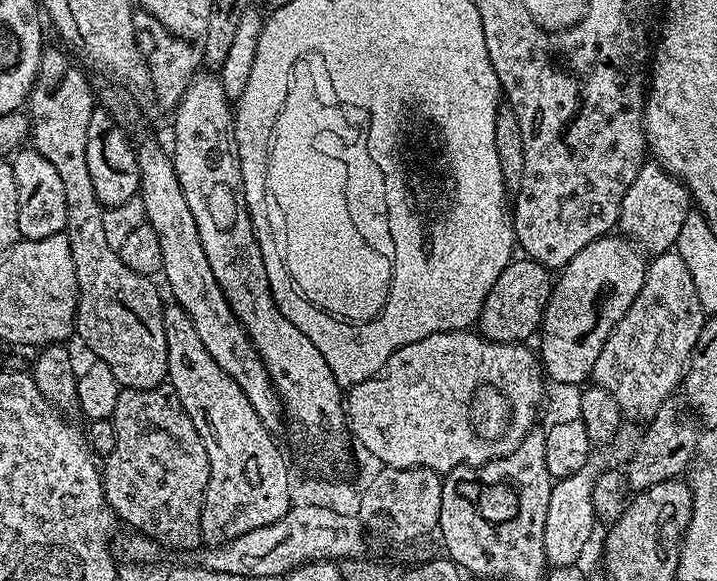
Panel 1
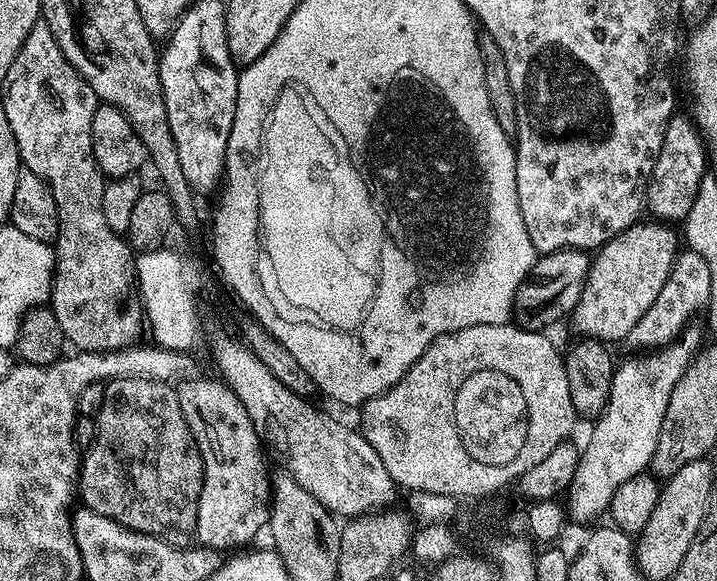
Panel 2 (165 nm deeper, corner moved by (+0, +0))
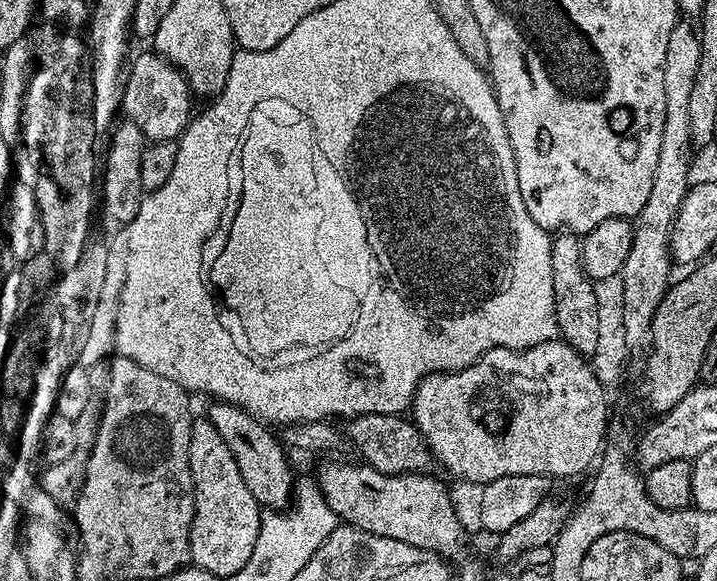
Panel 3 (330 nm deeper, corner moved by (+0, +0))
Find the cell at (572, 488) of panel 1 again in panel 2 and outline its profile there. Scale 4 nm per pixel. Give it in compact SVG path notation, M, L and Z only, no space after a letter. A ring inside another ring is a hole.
M693 326L685 327L682 335L675 342L667 346L657 347L655 350L645 351L640 356L632 356L629 360L619 361L616 364L616 373L610 386L610 398L603 412L595 417L592 428L592 437L588 445L583 445L578 462L578 470L572 479L572 486L566 496L566 506L570 516L578 523L584 524L595 516L604 516L608 511L608 503L614 498L614 490L622 486L639 472L645 471L654 458L655 446L658 443L658 434L662 427L662 418L665 417L667 402L674 391L675 383L682 378L683 372L693 359L694 353L701 347L700 332Z

